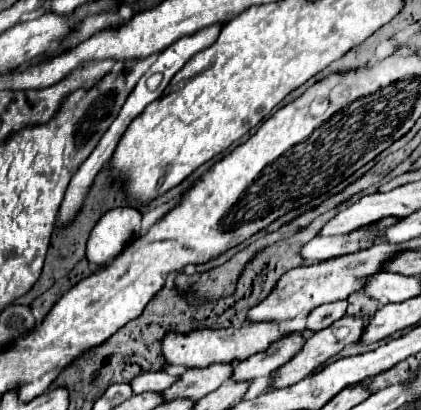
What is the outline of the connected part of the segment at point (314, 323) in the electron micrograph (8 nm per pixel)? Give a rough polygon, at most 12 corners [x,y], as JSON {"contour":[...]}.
{"contour":[[346,300],[322,304],[308,314],[306,328],[318,332],[346,314]]}

